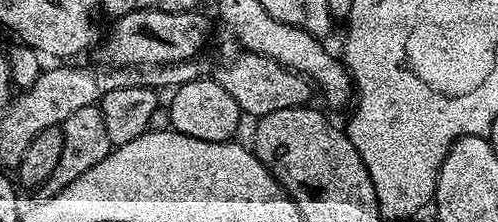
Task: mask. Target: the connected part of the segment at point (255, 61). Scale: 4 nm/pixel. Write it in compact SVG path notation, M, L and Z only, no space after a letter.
M241 52L238 58L223 63L215 73L215 81L230 94L235 104L239 104L242 115L249 117L250 114L250 119L253 120L271 112L279 112L283 108L306 105L310 101L309 97L315 94L314 87L305 75L288 70L286 66L267 56L248 52Z

